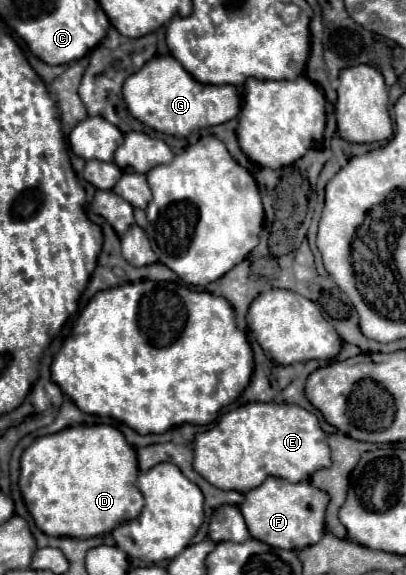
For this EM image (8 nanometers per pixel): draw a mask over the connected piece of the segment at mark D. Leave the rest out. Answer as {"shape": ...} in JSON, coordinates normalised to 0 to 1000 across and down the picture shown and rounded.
{"shape":[[[182,739],[133,757],[94,760],[49,798],[44,847],[59,875],[99,923],[128,934],[187,934],[217,937],[271,927],[286,913],[325,906],[355,882],[355,864],[340,850],[340,802],[330,777],[320,777],[305,757],[276,739]]]}

